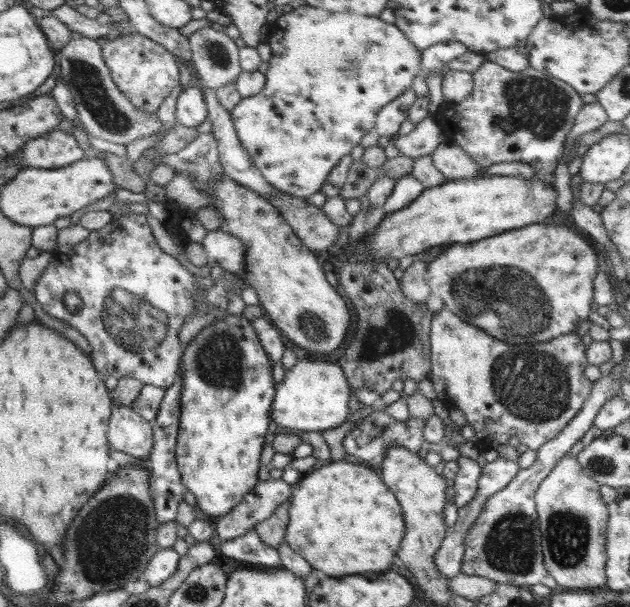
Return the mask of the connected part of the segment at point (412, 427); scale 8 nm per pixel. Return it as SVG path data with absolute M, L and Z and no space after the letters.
M384 409L374 411L366 418L358 421L356 428L348 432L348 435L346 435L343 440L344 451L346 451L346 455L354 456L368 467L373 467L377 470L378 467L381 466L386 448L388 448L390 444L401 445L408 451L418 454L424 441L424 433L422 433L424 424L426 424L424 423L424 419L418 419L418 417L410 416L404 422L394 419L387 411L384 411Z

